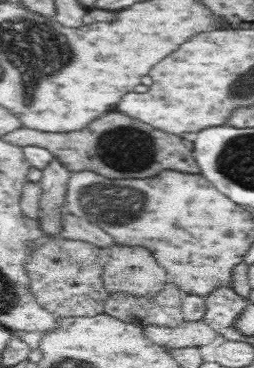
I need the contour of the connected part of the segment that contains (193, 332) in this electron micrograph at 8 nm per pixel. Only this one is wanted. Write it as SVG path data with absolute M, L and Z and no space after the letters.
M183 321L179 327L164 327L147 324L143 334L157 346L167 348L201 347L216 337L216 332L204 321Z

